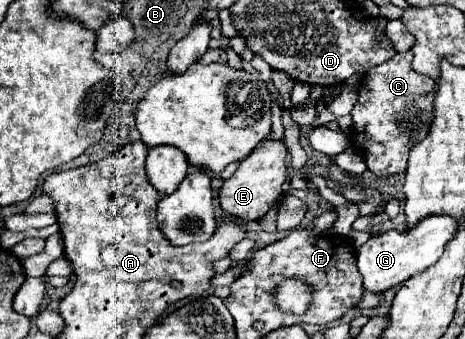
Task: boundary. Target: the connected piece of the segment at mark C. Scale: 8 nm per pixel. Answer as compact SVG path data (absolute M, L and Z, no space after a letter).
M402 52L392 58L392 62L384 62L364 74L364 82L358 90L358 102L352 108L352 140L358 150L364 152L364 162L368 170L372 170L378 176L394 176L406 170L408 152L414 144L418 144L422 138L428 136L430 124L432 124L432 110L434 110L434 92L436 82L428 76L416 74L412 70L412 52Z

